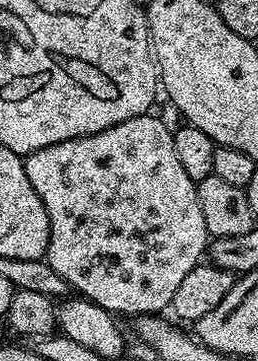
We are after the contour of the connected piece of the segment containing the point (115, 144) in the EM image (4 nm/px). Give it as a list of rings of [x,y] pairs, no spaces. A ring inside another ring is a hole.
[[[148,112],[138,114],[129,120],[121,120],[121,124],[113,124],[113,128],[105,128],[105,132],[97,132],[96,134],[86,134],[80,138],[73,140],[65,140],[61,144],[49,144],[49,148],[41,148],[37,152],[26,155],[23,158],[23,167],[25,168],[25,176],[29,176],[29,184],[33,184],[33,192],[37,192],[37,196],[41,196],[41,204],[45,204],[45,212],[49,216],[49,244],[45,260],[53,268],[53,272],[57,272],[57,276],[61,276],[61,280],[65,280],[68,287],[76,295],[82,296],[87,301],[97,304],[101,308],[111,311],[116,316],[122,314],[131,314],[130,316],[138,316],[140,314],[159,314],[166,311],[170,307],[174,294],[177,293],[177,287],[181,285],[181,280],[185,280],[185,276],[189,276],[189,272],[193,272],[193,268],[200,265],[204,261],[205,255],[209,250],[209,235],[205,228],[205,216],[201,216],[201,204],[197,200],[197,183],[185,172],[185,167],[181,165],[181,159],[177,156],[177,148],[173,148],[173,140],[175,139],[172,127],[167,127],[159,118],[154,118],[154,113]]]

